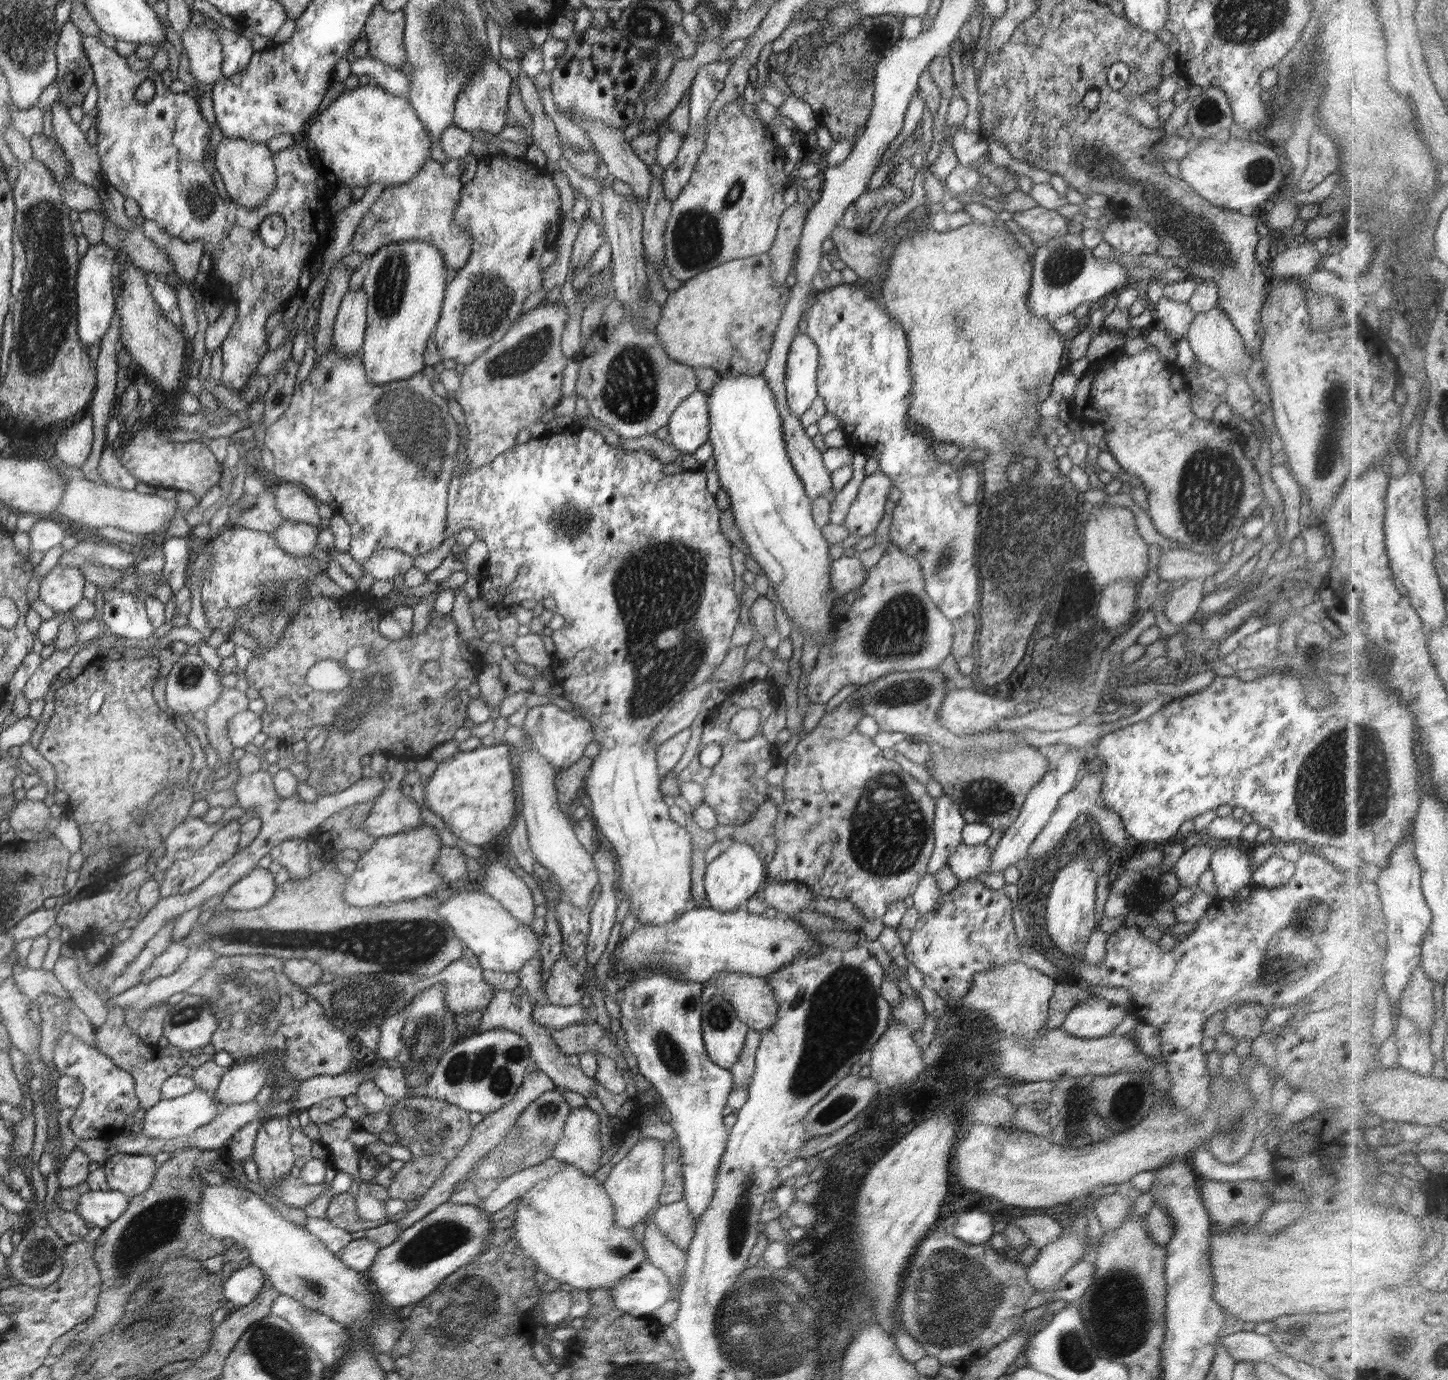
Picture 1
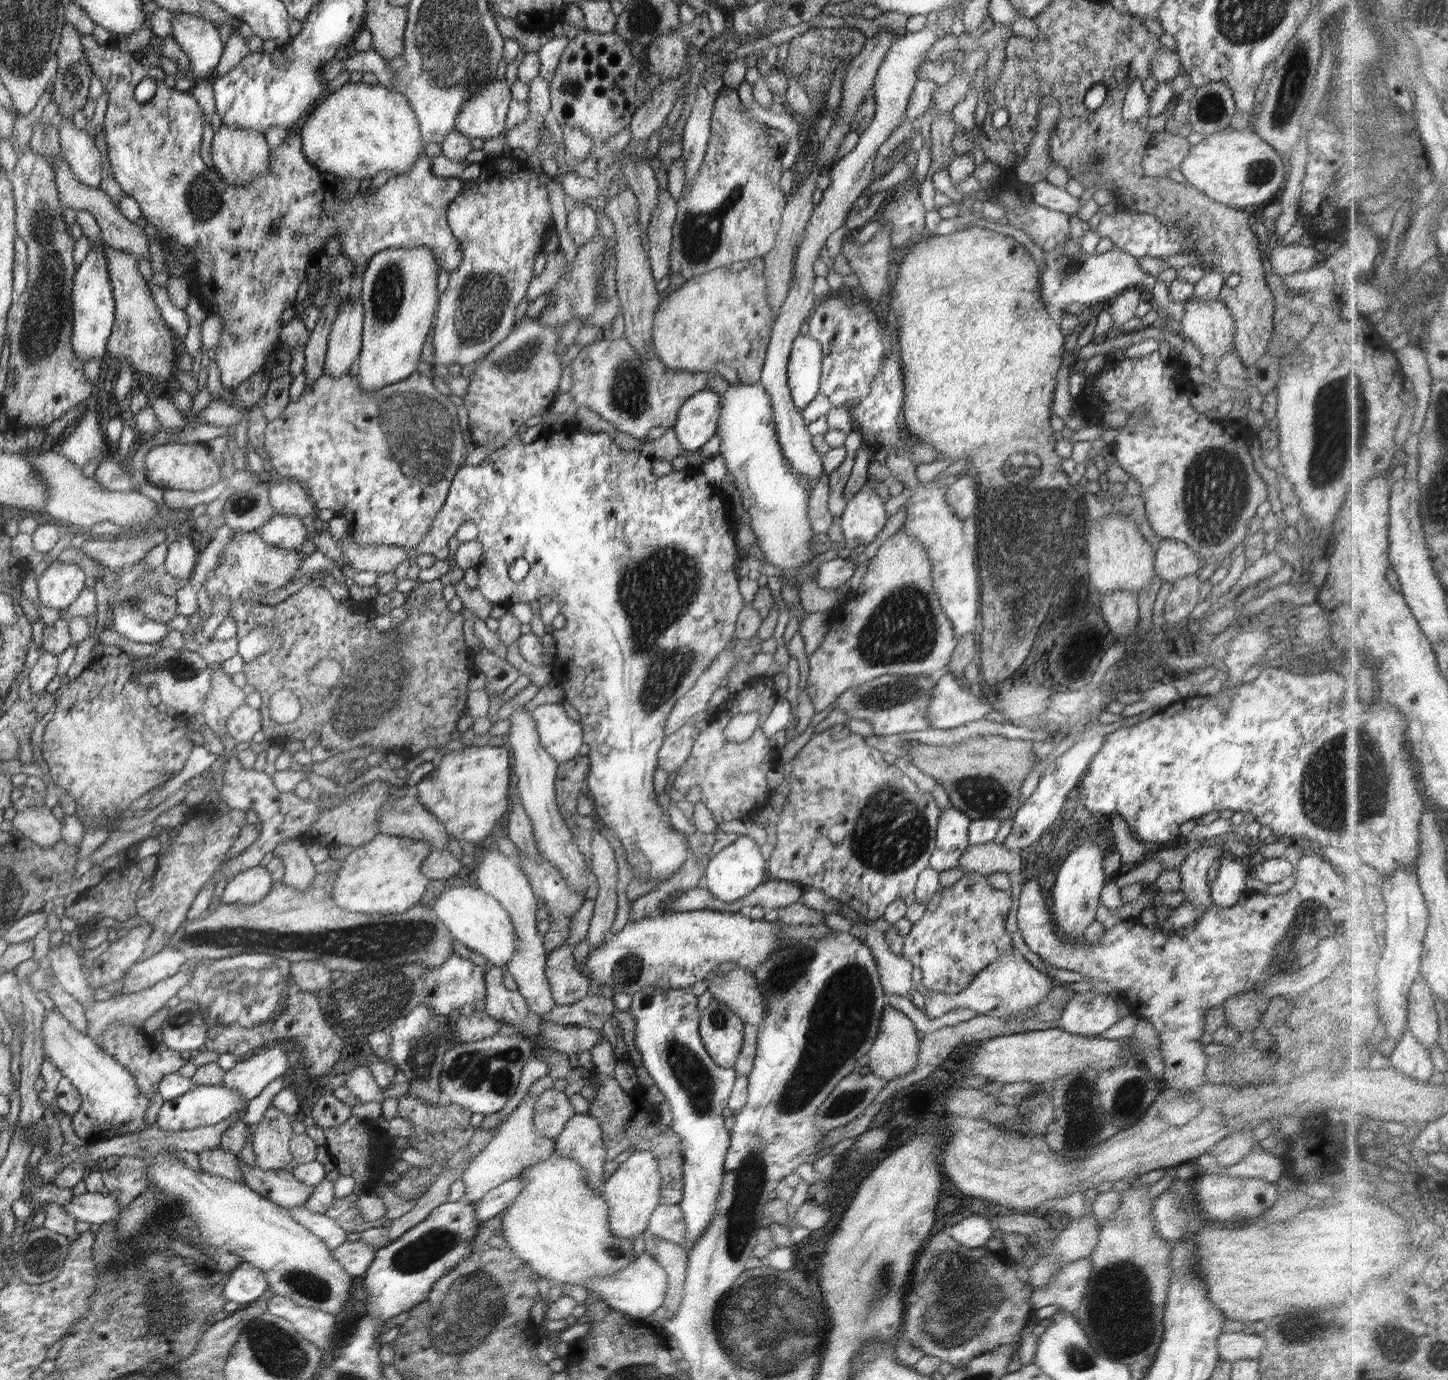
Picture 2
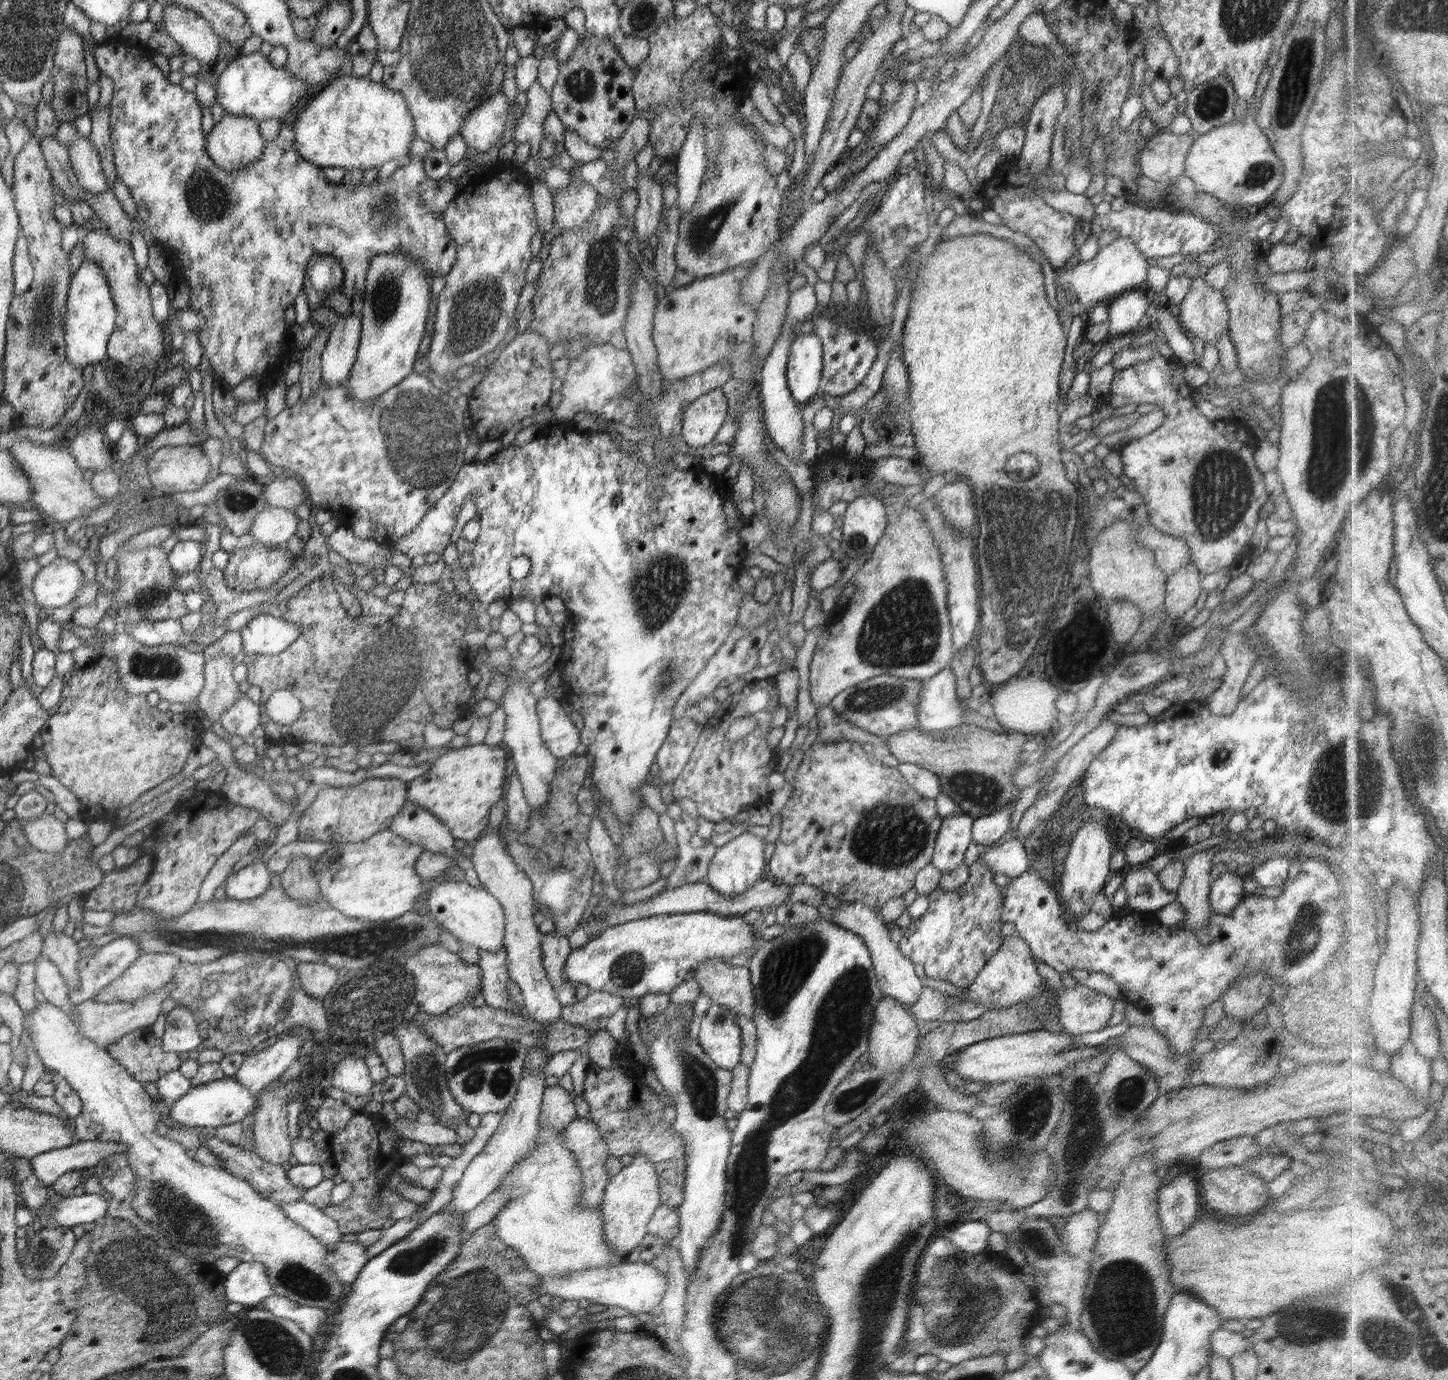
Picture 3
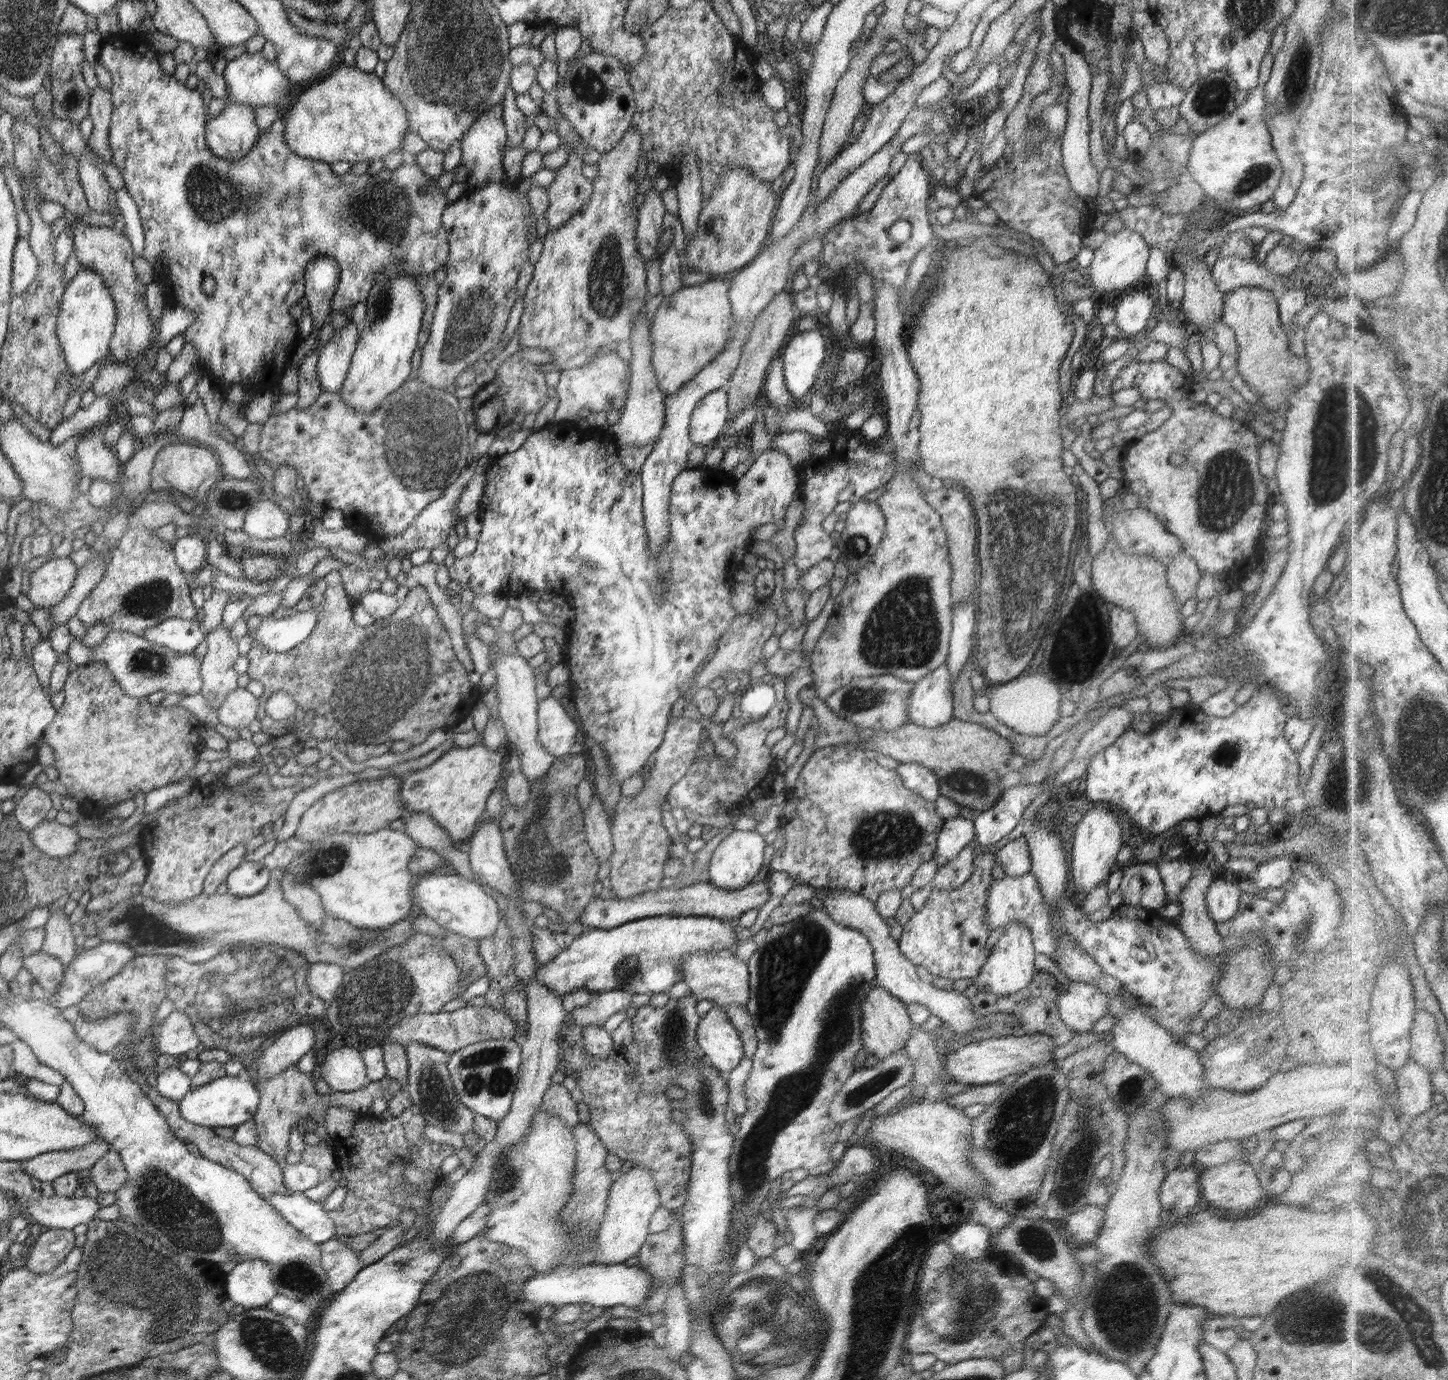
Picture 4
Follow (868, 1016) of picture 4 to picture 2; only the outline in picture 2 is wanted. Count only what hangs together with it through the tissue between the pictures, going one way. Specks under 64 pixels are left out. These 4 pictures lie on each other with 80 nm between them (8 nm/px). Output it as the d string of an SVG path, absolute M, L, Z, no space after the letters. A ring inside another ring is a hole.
M887 1003L882 1013L877 1037L867 1052L870 1058L868 1067L870 1067L871 1073L887 1082L912 1073L918 1061L917 1052L920 1040L921 1034L912 1020Z

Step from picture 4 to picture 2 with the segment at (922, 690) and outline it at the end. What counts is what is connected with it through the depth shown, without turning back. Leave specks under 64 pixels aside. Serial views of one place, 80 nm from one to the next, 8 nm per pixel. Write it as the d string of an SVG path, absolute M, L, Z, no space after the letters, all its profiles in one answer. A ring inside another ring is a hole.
M945 668L936 676L934 688L931 690L927 719L931 728L950 730L985 718L993 709L983 693L976 695L970 689L962 689L954 674Z

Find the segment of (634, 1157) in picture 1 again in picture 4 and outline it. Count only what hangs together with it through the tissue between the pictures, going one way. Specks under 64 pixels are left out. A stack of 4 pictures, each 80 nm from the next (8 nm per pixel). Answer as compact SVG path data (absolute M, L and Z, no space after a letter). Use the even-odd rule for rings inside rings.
M633 1166L626 1173L617 1174L608 1191L607 1207L596 1236L597 1253L593 1262L596 1265L622 1264L628 1258L637 1256L650 1234L649 1222L660 1203L661 1196L649 1168Z

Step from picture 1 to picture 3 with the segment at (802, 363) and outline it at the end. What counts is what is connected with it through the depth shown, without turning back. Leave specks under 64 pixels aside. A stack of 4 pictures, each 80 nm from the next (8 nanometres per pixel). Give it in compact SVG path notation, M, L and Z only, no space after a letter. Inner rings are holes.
M798 335L788 354L786 379L792 398L804 404L819 395L824 350L818 335Z

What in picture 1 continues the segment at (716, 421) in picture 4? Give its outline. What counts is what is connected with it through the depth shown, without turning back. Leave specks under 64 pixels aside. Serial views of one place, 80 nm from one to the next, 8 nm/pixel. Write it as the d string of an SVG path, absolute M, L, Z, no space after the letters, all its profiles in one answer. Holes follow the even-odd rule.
M698 390L685 398L670 415L668 434L682 453L694 454L708 441L708 394Z

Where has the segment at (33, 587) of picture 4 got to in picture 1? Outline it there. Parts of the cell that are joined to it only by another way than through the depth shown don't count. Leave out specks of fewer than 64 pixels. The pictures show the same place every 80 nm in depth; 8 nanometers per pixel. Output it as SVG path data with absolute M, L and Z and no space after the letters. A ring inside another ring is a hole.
M58 564L41 579L38 597L56 614L62 614L82 600L84 582L82 568Z

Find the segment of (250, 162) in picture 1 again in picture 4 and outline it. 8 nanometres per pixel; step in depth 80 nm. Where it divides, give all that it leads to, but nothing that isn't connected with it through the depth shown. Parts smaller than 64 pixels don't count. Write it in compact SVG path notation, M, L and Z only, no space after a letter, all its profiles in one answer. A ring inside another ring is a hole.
M227 101L222 112L208 120L208 146L218 158L228 162L247 156L260 136L255 112L236 101Z

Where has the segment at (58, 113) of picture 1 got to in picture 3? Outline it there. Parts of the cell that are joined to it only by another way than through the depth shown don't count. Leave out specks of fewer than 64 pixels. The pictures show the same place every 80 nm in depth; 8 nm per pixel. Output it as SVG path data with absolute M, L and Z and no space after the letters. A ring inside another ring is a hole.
M76 135L67 146L67 151L76 178L86 192L98 194L109 188L100 166L100 153L88 137Z

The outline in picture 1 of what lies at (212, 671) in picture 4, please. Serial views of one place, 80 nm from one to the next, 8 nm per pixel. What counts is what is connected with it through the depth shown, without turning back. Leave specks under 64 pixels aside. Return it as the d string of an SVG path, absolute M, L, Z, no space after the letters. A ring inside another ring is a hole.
M223 686L222 692L214 704L205 708L207 738L210 746L216 750L218 762L221 764L229 763L232 758L232 751L235 749L229 736L228 721L236 714L249 710L249 699L245 693L225 686Z

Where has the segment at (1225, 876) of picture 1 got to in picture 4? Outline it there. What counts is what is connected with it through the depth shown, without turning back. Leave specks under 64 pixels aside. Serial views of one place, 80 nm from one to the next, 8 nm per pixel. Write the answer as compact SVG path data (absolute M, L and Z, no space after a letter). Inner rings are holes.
M1237 877L1215 878L1209 886L1205 901L1210 916L1218 922L1228 922L1236 916L1242 889Z

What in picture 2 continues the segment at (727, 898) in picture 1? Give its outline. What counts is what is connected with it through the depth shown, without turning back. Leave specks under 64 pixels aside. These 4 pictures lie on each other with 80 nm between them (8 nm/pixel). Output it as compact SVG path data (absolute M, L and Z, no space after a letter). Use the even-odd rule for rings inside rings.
M740 835L736 842L726 846L710 859L703 876L703 885L717 900L736 902L766 881L764 872L766 872L766 860L762 857L760 848L749 836Z

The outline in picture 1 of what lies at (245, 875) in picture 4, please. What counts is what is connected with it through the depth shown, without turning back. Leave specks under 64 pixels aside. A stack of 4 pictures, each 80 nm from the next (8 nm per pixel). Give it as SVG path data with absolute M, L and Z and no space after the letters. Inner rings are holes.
M257 867L235 882L223 896L223 904L231 910L254 910L266 906L275 896L278 883L269 870Z

